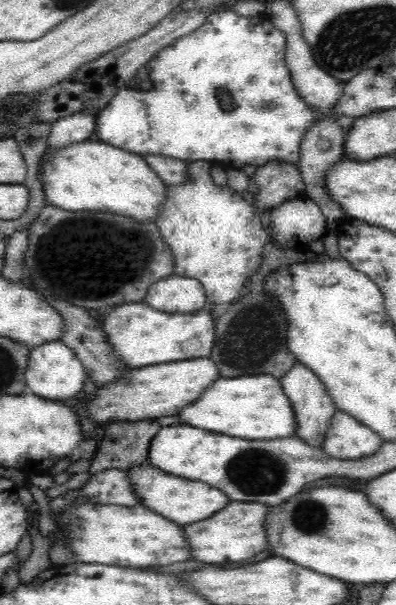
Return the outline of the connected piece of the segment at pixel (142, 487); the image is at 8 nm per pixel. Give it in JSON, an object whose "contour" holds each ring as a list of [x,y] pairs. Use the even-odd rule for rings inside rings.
{"contour":[[[133,464],[131,468],[125,470],[125,474],[129,476],[129,486],[133,488],[133,492],[137,492],[141,496],[145,508],[149,508],[181,526],[187,526],[189,522],[197,522],[197,518],[209,518],[209,514],[215,514],[217,510],[221,510],[221,506],[231,504],[231,500],[225,498],[225,494],[221,490],[205,486],[203,482],[189,482],[185,478],[169,476],[163,470],[155,468],[153,464],[149,464],[149,466]]]}

